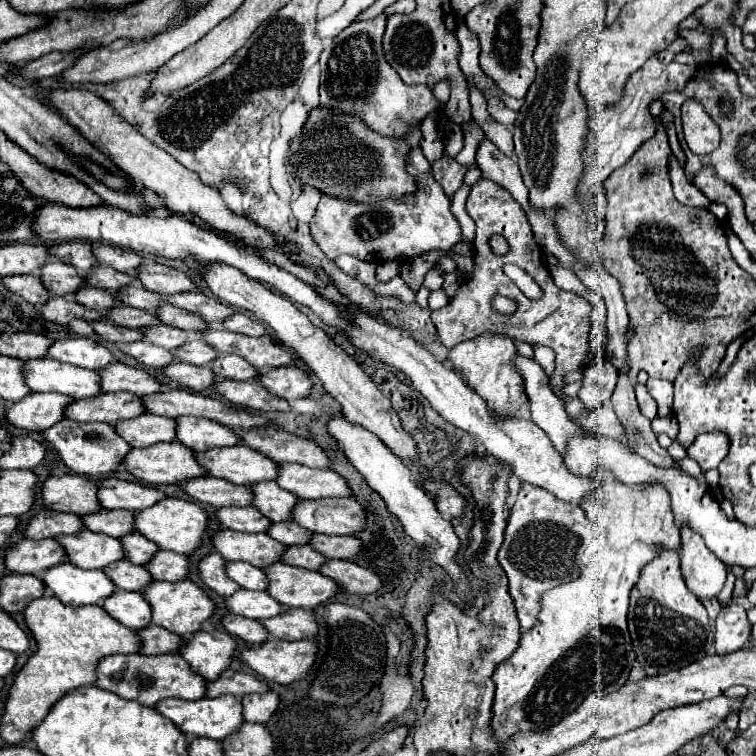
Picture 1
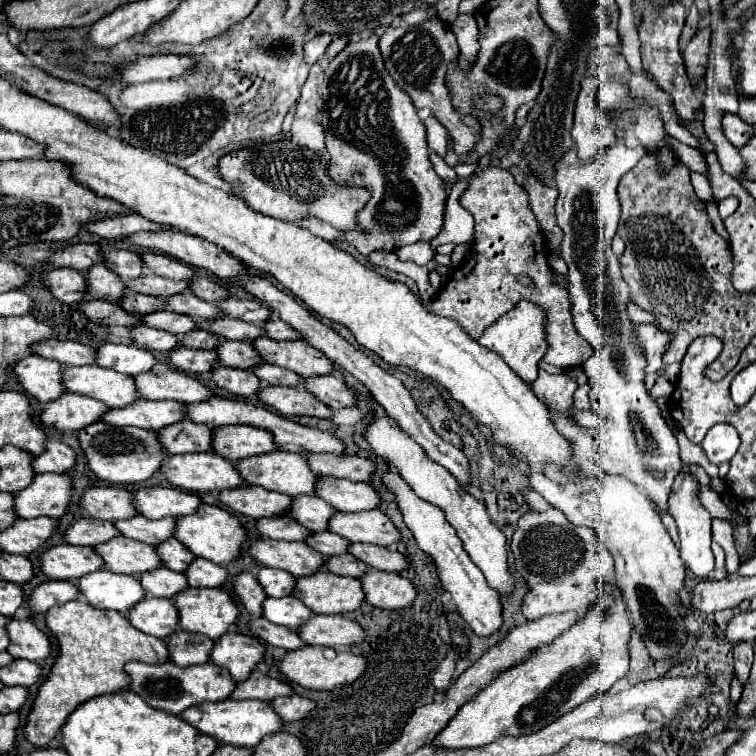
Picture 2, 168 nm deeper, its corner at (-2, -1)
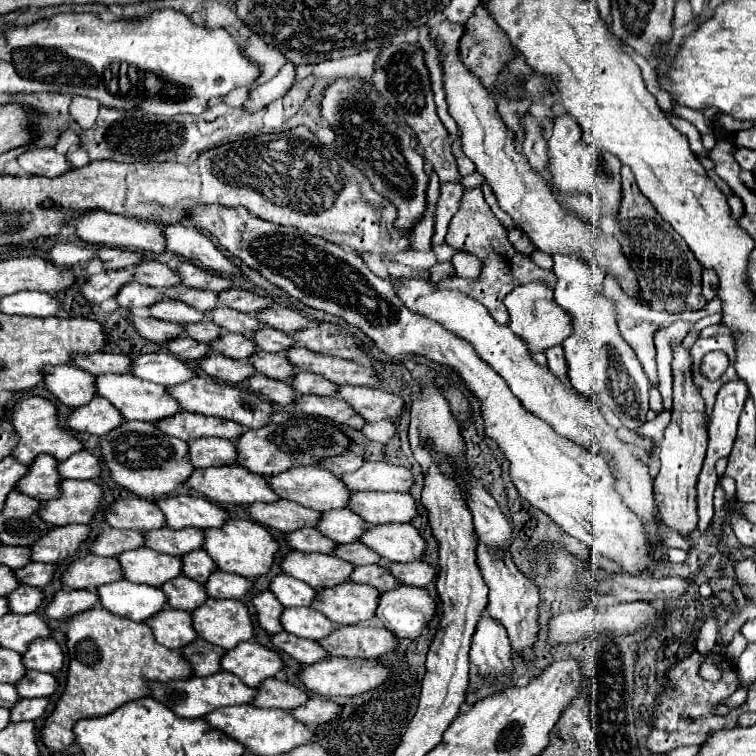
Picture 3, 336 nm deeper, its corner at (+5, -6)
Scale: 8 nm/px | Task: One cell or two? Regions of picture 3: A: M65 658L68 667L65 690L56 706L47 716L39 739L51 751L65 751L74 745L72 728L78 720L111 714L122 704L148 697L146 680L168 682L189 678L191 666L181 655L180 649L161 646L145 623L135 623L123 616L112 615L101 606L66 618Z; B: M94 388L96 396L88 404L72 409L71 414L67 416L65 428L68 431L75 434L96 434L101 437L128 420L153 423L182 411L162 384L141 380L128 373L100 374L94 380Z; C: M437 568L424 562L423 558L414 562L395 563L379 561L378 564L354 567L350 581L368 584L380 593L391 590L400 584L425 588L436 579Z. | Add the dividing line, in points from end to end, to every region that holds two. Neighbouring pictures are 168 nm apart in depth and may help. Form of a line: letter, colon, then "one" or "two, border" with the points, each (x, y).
A: one
B: two, border (96, 395), (101, 395), (107, 399), (126, 420)
C: two, border (377, 564), (382, 564), (397, 583)

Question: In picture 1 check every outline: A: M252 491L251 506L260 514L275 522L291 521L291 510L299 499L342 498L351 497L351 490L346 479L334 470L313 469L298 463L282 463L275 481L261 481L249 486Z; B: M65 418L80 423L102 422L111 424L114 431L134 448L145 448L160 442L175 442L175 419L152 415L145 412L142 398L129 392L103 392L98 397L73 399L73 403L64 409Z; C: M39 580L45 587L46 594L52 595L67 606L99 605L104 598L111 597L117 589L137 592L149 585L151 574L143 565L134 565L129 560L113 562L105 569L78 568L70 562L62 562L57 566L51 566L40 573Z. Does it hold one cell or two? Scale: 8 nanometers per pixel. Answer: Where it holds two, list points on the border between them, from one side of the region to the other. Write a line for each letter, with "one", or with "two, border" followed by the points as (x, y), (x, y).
A: two, border (275, 480), (284, 489), (291, 491), (299, 498)
B: two, border (144, 412), (137, 416), (118, 420), (112, 424)
C: two, border (103, 569), (110, 579), (116, 589)

